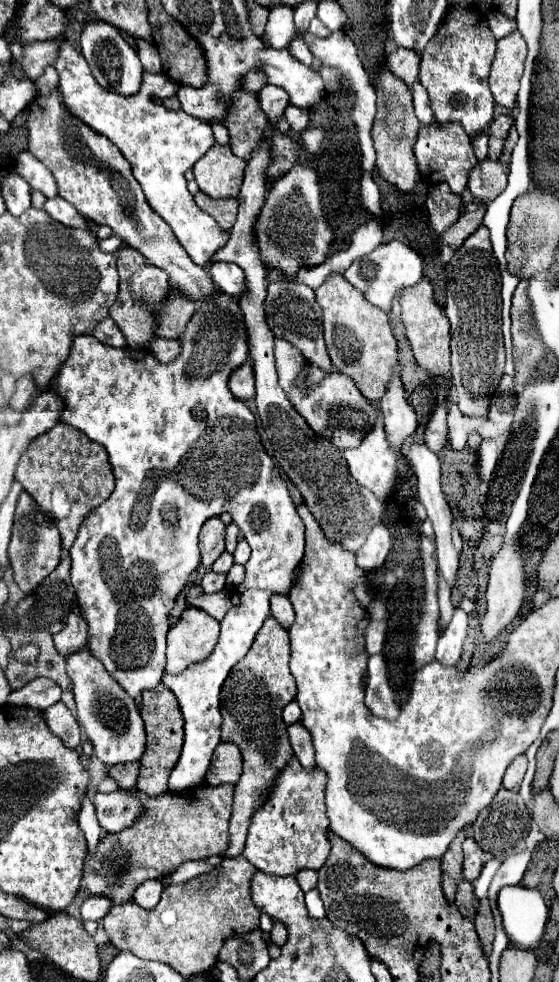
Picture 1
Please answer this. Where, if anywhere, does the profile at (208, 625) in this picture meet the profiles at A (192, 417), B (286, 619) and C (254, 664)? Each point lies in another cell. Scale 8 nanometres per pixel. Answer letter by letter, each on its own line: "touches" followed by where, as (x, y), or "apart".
A: touches (190, 663)
B: apart
C: apart

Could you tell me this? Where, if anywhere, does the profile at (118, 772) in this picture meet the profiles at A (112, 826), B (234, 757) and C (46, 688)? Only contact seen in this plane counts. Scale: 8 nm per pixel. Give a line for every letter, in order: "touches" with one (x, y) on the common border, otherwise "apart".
A: touches (126, 789)
B: apart
C: apart

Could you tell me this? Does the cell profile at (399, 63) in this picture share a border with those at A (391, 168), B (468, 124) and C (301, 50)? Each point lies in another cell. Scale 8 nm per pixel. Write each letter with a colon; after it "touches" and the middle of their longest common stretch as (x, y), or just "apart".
A: touches (396, 77)
B: touches (419, 67)
C: apart

